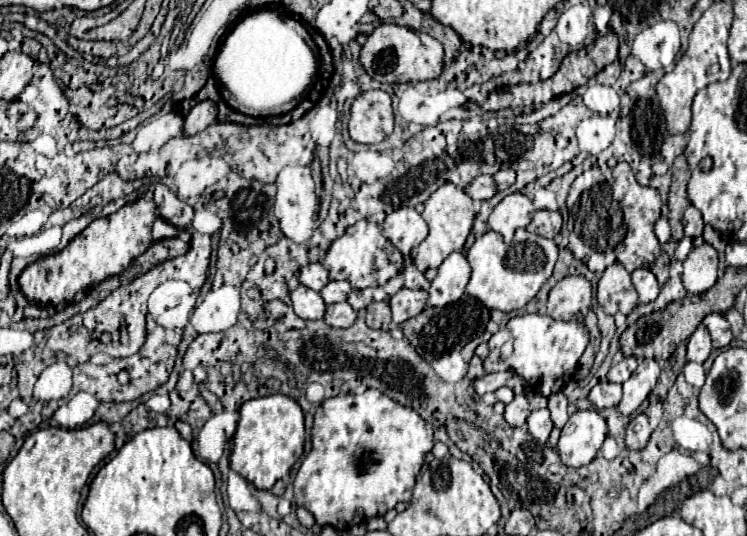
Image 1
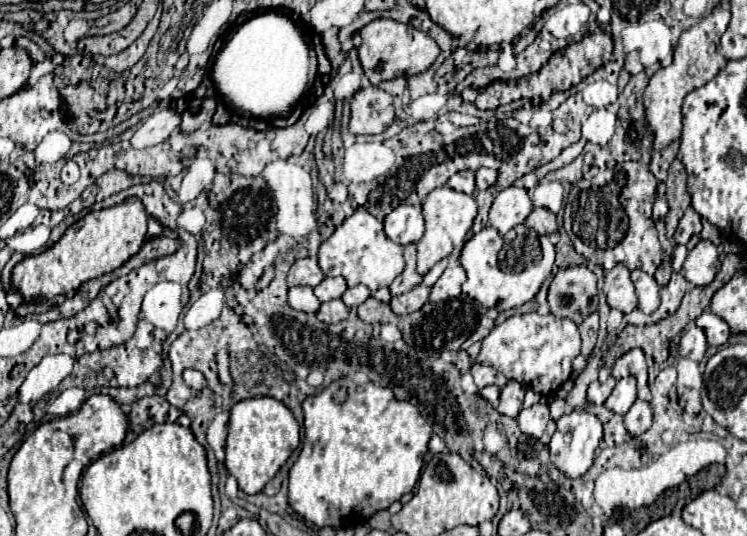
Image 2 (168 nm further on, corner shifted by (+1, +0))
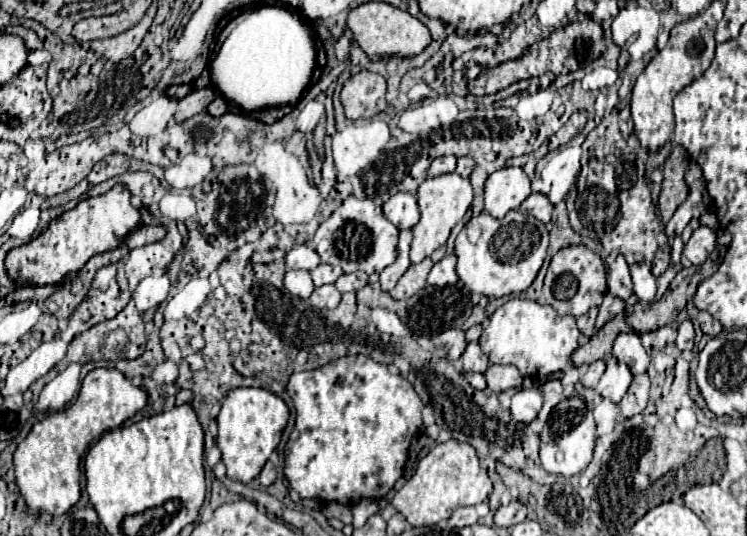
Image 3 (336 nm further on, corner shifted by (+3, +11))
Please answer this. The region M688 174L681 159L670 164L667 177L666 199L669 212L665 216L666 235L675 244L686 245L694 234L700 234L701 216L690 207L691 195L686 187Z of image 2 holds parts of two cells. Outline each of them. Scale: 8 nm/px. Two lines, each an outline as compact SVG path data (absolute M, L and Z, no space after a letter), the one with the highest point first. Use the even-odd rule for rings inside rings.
M677 158L670 164L667 177L666 199L669 212L665 216L666 235L671 242L675 243L674 235L679 224L679 220L683 217L683 213L691 204L691 195L686 187L688 174L681 159Z
M687 208L686 212L683 213L683 217L679 220L679 224L674 235L675 244L686 245L694 234L699 235L699 232L701 232L702 229L701 221L701 216L697 214L694 208Z

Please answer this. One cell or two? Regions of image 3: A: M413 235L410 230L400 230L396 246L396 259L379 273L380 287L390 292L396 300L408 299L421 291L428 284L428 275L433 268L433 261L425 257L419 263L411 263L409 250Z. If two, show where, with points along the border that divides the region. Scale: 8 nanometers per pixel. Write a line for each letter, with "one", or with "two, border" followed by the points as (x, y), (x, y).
A: two, border (411, 263), (404, 270), (390, 292)

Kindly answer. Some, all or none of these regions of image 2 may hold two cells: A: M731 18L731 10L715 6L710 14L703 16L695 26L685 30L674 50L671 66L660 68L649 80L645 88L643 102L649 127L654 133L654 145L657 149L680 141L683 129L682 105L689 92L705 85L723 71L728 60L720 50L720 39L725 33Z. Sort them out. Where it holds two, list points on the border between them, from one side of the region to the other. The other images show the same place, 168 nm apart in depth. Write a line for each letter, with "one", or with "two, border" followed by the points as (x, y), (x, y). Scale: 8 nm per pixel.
A: one

